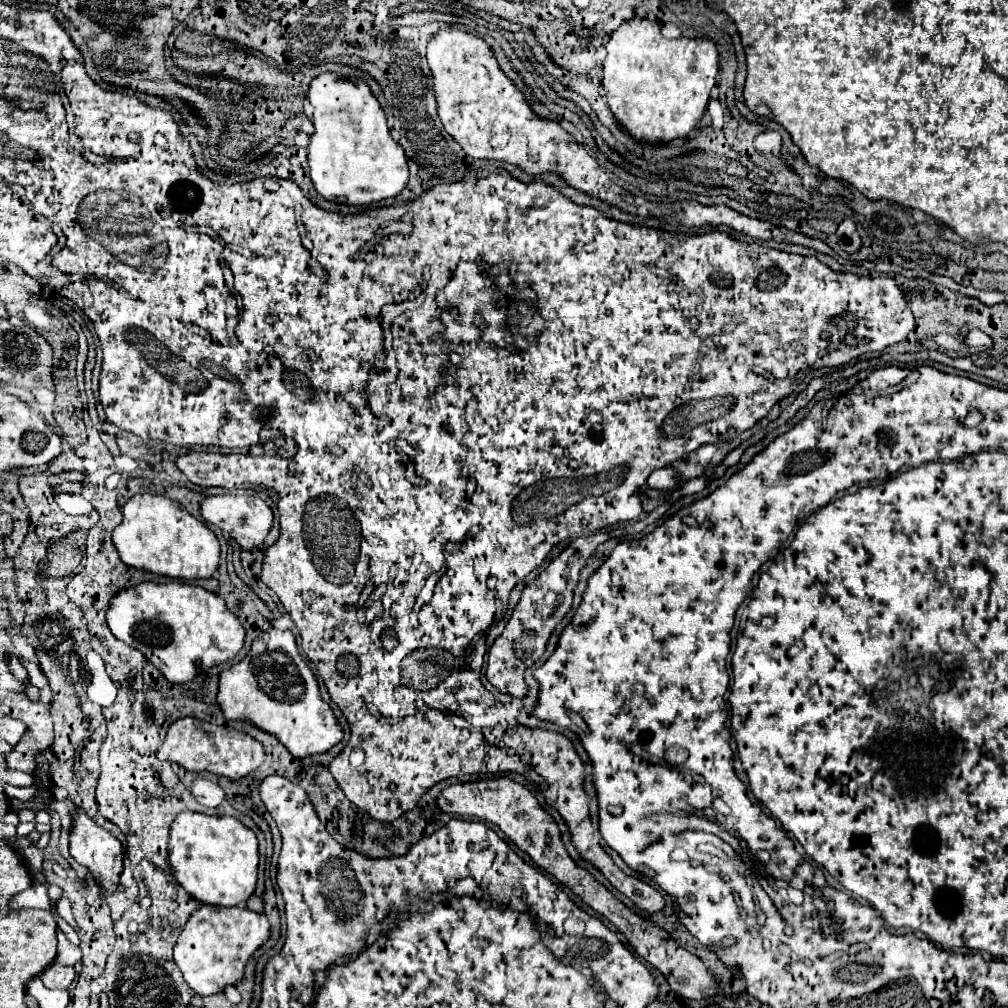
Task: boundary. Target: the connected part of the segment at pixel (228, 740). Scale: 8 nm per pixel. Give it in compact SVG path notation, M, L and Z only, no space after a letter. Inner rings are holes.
M180 718L168 728L168 736L156 752L158 760L176 762L186 772L212 772L230 780L240 780L264 762L264 748L248 734L228 730L224 726L212 726L196 718Z

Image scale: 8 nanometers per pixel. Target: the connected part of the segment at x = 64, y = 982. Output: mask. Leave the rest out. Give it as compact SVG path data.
M54 962L52 966L48 966L40 974L40 980L48 988L70 988L70 984L74 980L74 968L68 968L68 966L62 966L62 964Z

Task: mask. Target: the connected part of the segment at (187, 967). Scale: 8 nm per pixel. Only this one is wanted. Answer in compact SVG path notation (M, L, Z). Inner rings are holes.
M200 906L184 926L174 946L174 962L184 974L188 986L200 996L224 992L226 986L236 986L248 958L270 938L270 924L264 914L248 908L212 908Z

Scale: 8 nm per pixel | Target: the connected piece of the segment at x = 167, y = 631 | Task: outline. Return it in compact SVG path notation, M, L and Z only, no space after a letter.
M142 582L138 586L126 588L124 592L118 592L116 600L112 600L112 608L108 610L106 620L112 634L118 640L140 650L170 682L188 682L200 670L232 660L238 654L238 650L244 646L246 638L244 626L232 612L228 612L226 602L220 596L200 586L180 584L180 582L168 582L168 584Z

